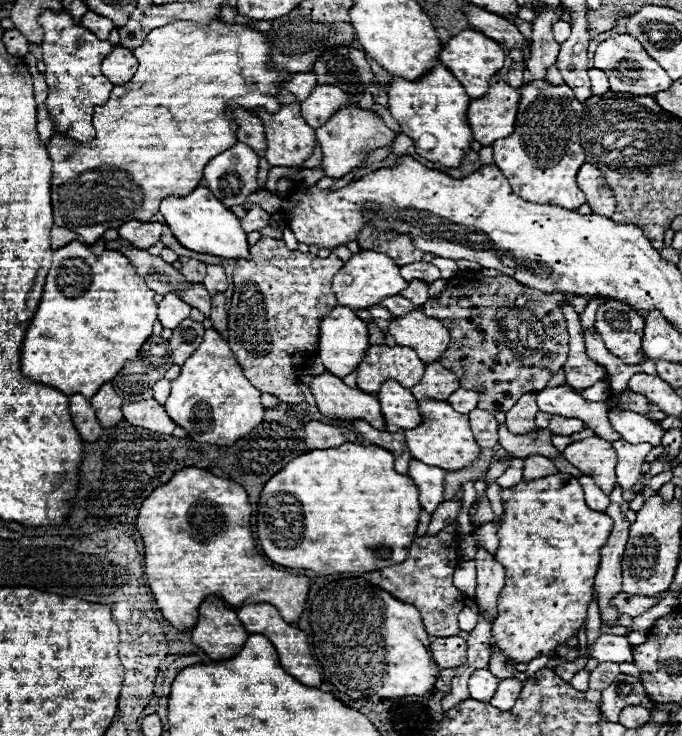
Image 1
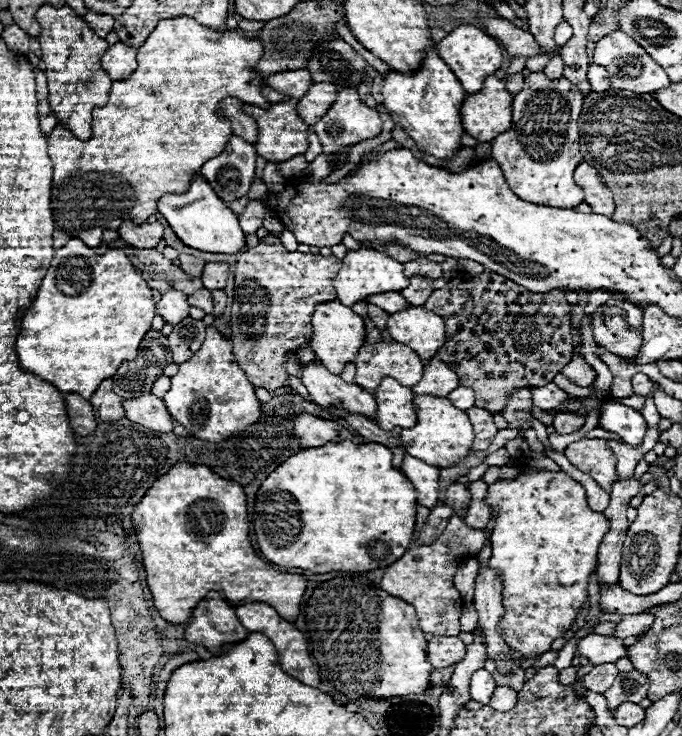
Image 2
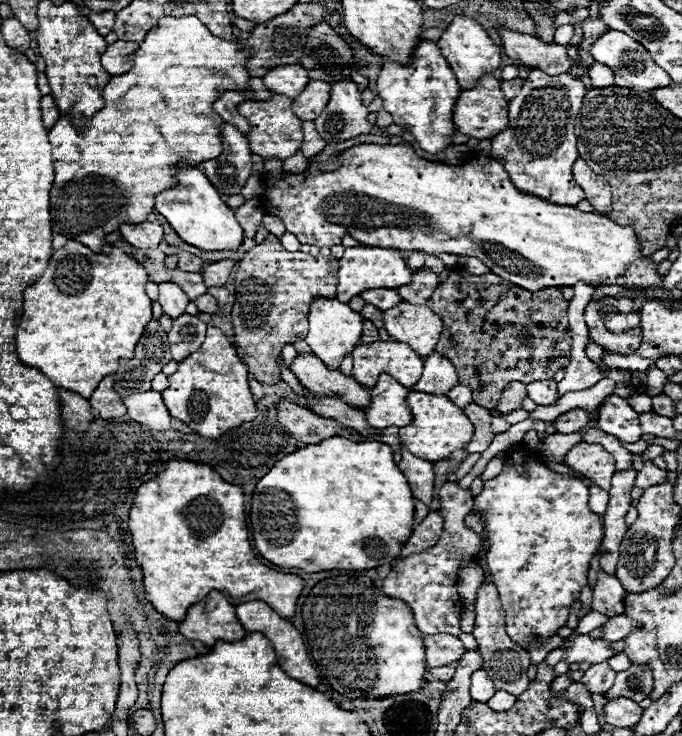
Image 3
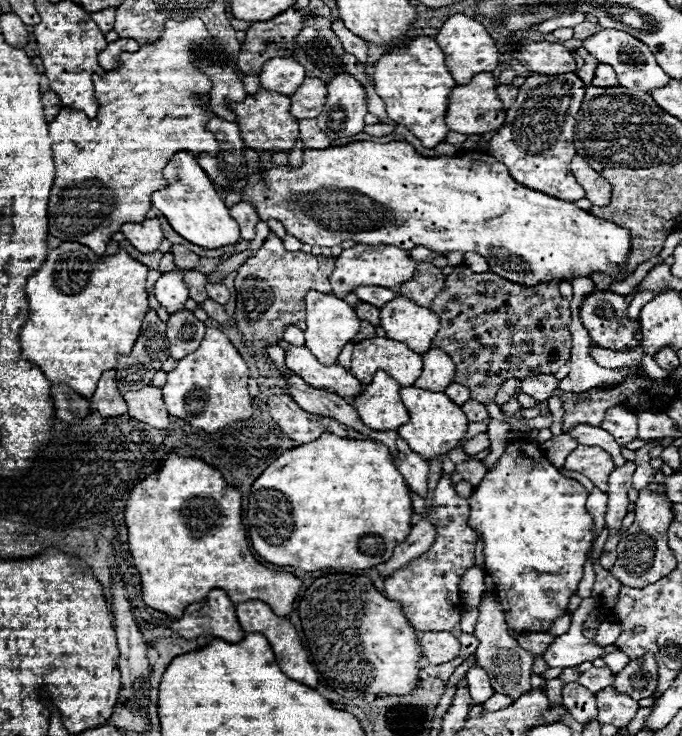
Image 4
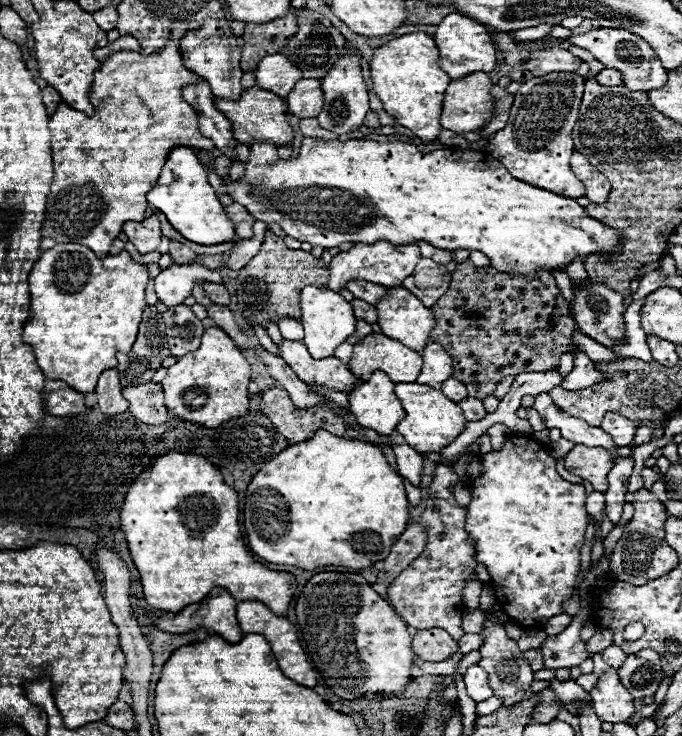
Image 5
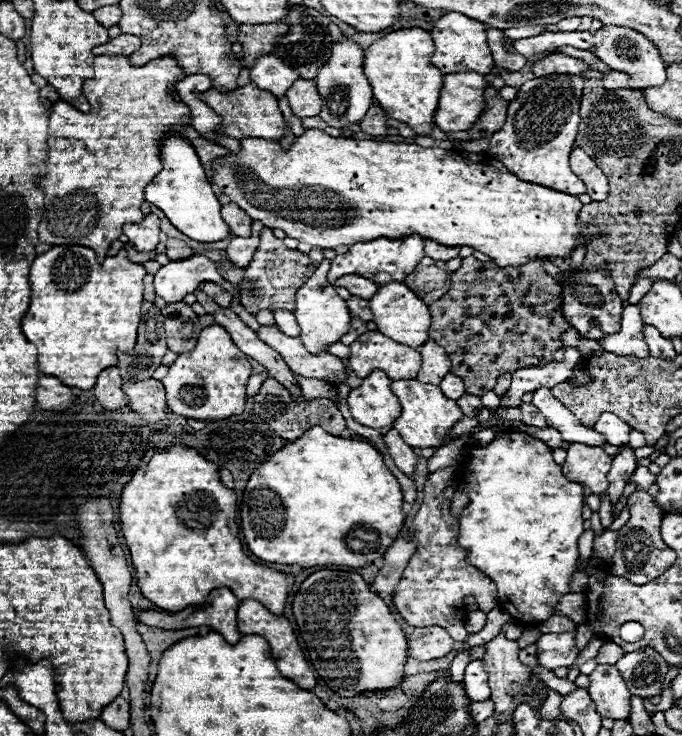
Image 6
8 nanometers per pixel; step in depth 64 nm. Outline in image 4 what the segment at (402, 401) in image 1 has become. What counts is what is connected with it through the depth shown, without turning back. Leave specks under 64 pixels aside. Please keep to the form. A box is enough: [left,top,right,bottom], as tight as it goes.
[354,372,408,430]

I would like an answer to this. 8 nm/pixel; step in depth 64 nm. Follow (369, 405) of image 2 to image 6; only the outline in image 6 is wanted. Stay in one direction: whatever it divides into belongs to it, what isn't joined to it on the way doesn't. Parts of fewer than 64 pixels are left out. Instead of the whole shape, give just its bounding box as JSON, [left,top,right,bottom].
[260,326,348,384]

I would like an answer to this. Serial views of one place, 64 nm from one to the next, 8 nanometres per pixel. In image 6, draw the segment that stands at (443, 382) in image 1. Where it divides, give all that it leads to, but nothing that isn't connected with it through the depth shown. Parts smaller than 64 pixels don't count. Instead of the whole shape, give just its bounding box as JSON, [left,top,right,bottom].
[418,340,450,386]

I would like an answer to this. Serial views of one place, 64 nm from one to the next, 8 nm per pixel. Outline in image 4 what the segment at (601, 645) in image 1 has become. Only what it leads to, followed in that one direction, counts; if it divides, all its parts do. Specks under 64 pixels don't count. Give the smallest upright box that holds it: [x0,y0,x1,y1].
[544,598,606,668]

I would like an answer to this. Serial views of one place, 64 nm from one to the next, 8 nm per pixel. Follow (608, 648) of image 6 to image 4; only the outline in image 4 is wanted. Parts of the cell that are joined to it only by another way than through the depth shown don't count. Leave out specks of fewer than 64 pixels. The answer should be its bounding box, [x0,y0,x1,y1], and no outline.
[604,650,630,672]

